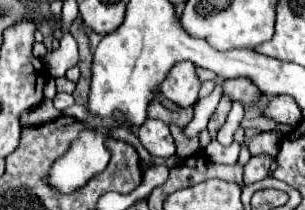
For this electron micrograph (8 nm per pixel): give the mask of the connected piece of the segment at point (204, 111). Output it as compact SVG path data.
M216 84L214 92L212 92L208 98L200 98L200 100L196 102L196 106L194 106L196 116L194 116L194 120L184 128L184 134L186 134L186 136L198 136L200 130L206 128L206 124L208 124L210 116L214 114L220 98L222 98L222 86Z

